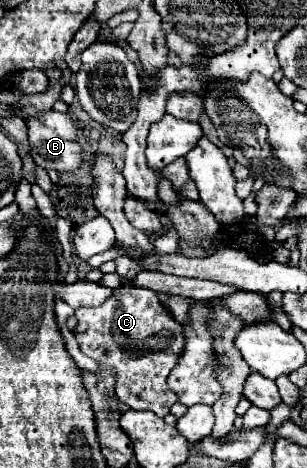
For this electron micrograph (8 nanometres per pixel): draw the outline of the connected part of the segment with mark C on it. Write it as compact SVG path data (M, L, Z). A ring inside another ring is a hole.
M130 288L96 308L78 308L74 336L80 350L106 368L116 372L116 396L134 410L150 410L164 418L178 400L168 388L166 378L184 348L180 324L160 304L156 294L146 288Z

